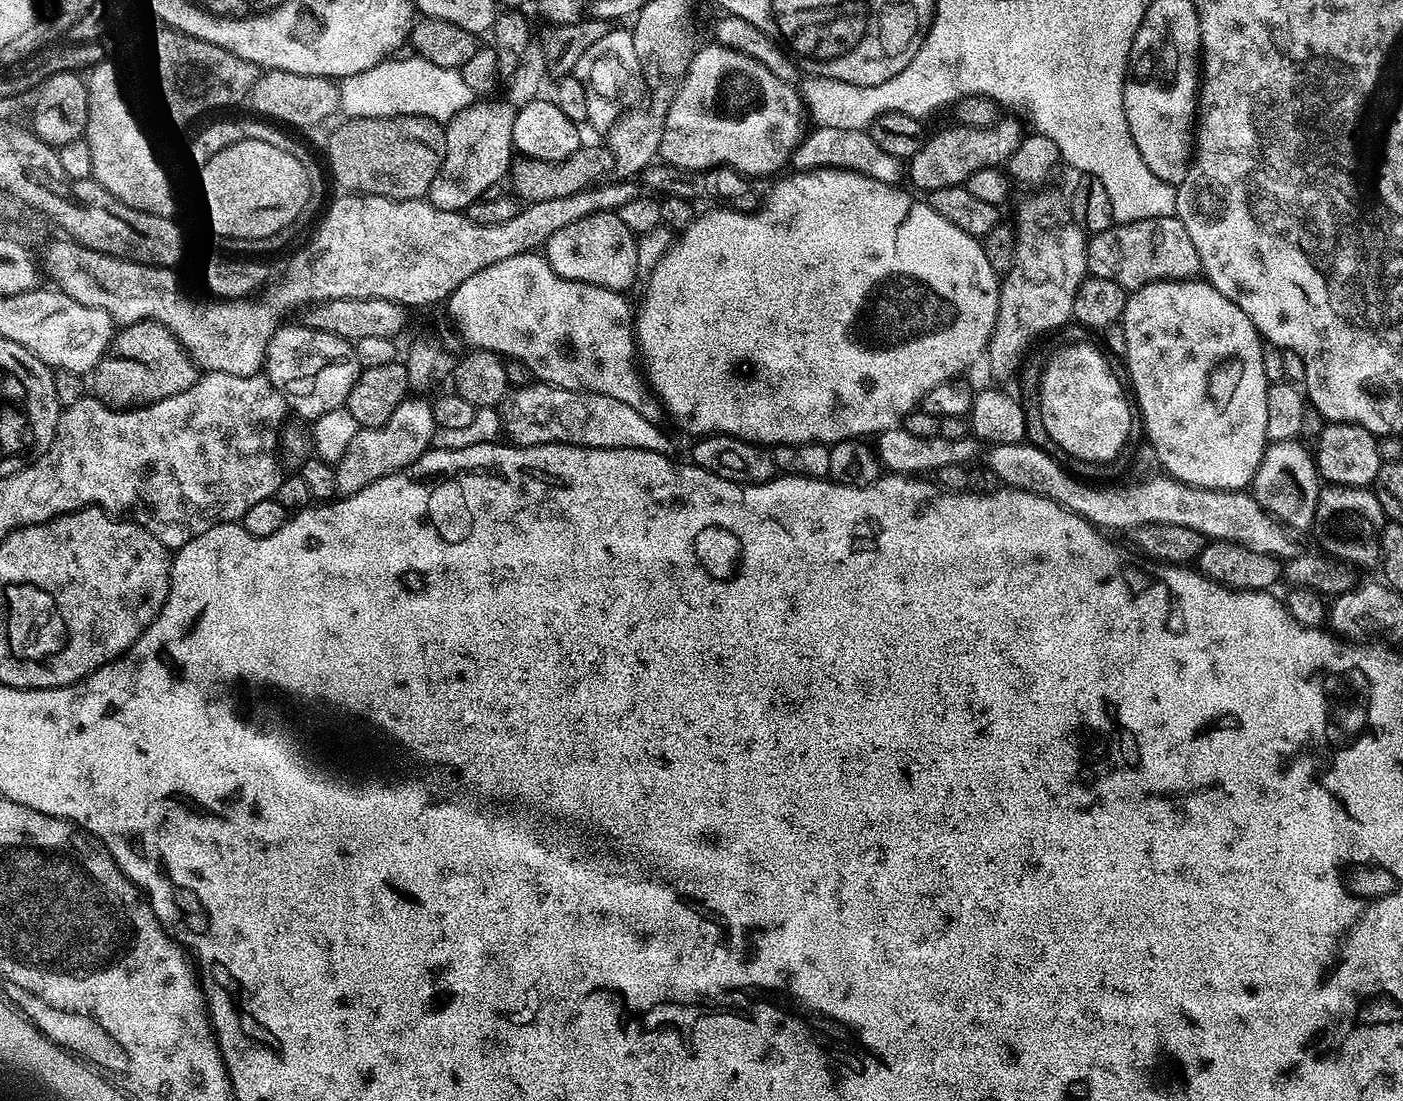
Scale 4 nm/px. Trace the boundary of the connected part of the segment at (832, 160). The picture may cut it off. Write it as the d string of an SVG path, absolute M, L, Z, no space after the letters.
M816 126L805 135L799 147L792 151L791 167L797 172L813 172L816 168L841 168L858 174L866 174L878 182L899 185L905 179L906 168L902 160L886 154L865 129L837 130L835 126Z

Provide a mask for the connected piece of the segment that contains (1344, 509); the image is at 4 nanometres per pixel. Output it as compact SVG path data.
M1341 484L1321 487L1316 503L1314 533L1321 544L1319 547L1329 557L1353 566L1375 565L1380 559L1380 532L1385 523L1384 511L1371 487L1351 488Z

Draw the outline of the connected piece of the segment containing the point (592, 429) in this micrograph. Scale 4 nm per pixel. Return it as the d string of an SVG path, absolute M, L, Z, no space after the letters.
M529 382L524 387L513 387L504 397L498 411L506 436L508 432L507 439L522 448L539 444L573 444L583 448L637 448L663 456L671 453L672 444L659 432L661 429L657 425L646 422L642 414L629 410L626 402L618 402L593 392L571 392L543 382Z

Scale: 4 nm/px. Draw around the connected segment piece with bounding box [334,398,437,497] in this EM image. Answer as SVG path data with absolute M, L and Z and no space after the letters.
M427 399L403 400L398 410L394 410L394 414L390 414L390 418L380 428L360 428L357 435L351 438L345 453L334 464L337 493L341 497L353 496L366 486L378 482L378 478L403 472L404 468L416 461L423 452L429 451L436 429L432 406Z

